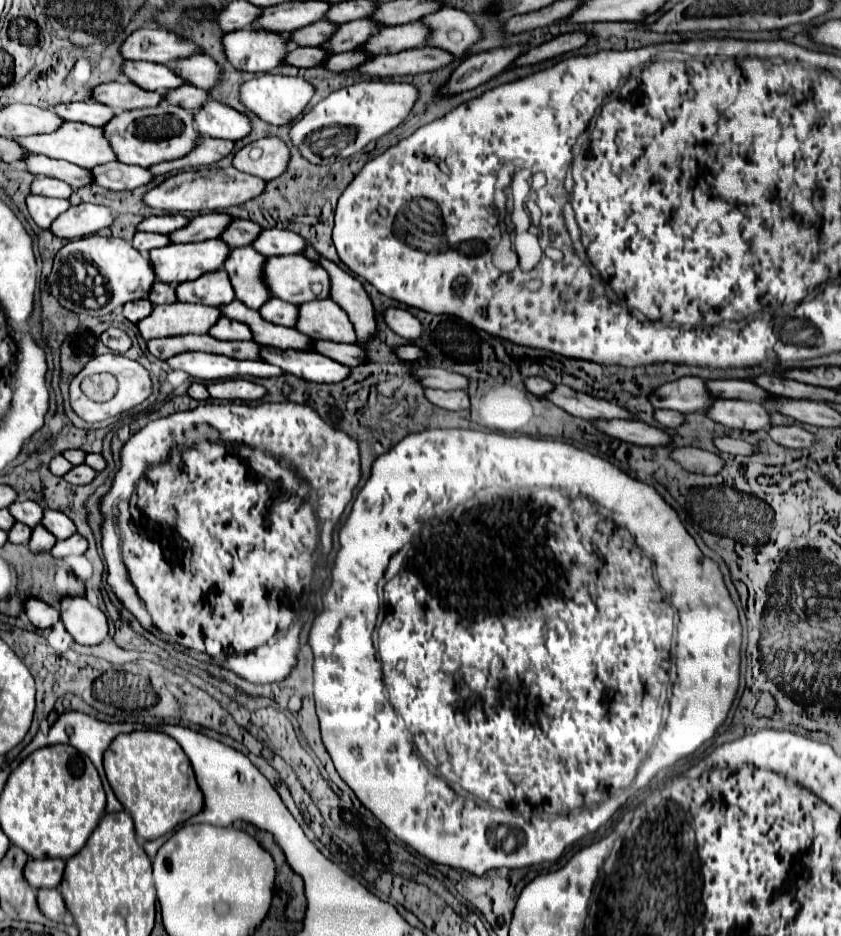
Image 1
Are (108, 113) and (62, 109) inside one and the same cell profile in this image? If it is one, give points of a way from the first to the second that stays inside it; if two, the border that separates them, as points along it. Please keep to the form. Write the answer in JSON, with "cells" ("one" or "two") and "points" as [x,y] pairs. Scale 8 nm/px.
{"cells":"one","points":[[68,114]]}

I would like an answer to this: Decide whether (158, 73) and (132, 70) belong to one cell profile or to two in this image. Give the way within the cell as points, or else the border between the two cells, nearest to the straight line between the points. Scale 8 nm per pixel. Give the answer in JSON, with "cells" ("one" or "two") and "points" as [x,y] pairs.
{"cells":"one","points":[[143,74]]}

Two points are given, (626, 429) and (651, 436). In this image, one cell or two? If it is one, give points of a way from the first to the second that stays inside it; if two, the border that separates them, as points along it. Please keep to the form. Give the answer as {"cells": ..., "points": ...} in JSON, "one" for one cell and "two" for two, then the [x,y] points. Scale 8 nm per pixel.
{"cells":"one","points":[[639,432]]}

